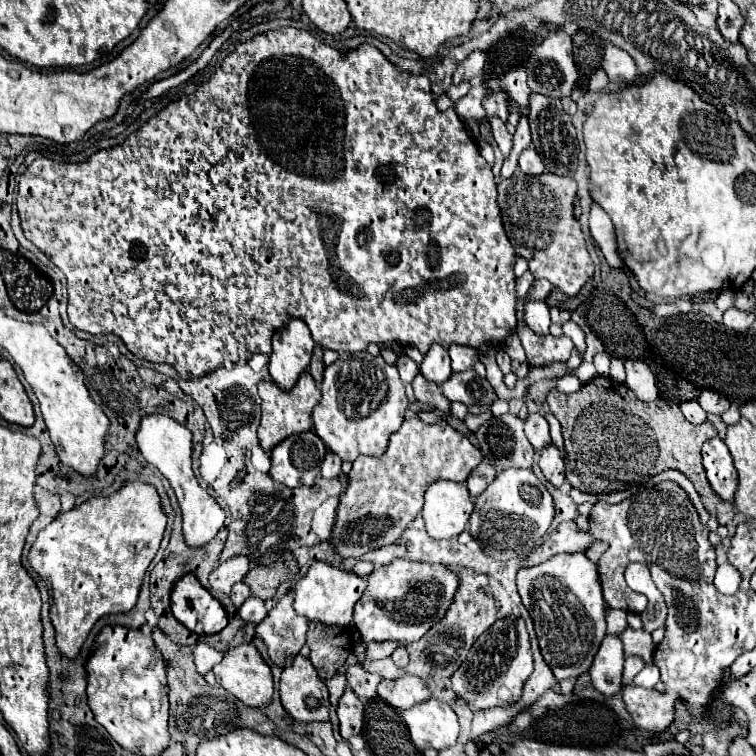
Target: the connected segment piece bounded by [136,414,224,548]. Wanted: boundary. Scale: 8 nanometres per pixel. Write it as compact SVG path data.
M150 414L150 416L144 416L140 422L136 442L138 442L138 448L140 448L142 456L146 458L146 462L154 464L162 472L162 476L168 478L170 486L176 492L176 498L178 498L178 504L182 510L184 542L190 548L200 548L202 544L208 544L224 524L224 510L196 482L196 476L192 472L192 432L168 416Z

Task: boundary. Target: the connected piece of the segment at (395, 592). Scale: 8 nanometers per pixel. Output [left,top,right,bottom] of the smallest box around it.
[354,560,458,644]

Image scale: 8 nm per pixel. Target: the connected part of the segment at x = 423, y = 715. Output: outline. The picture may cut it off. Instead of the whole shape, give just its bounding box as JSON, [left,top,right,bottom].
[402,698,458,752]

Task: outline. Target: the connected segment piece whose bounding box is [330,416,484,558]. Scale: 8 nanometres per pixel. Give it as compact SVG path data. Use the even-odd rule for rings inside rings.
M418 416L404 420L400 430L392 434L388 450L380 458L360 456L352 462L348 488L340 496L338 516L330 538L338 554L342 558L358 558L376 548L394 544L422 510L424 492L432 482L464 482L482 458L482 452L446 422L424 424Z

